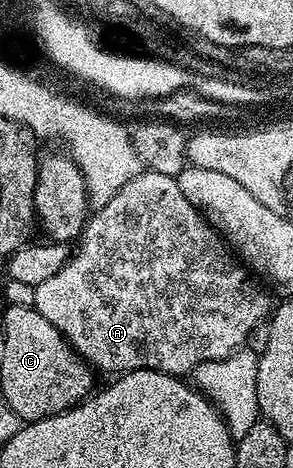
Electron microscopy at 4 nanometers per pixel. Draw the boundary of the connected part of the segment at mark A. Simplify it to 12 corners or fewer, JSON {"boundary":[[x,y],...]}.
{"boundary":[[145,169],[34,305],[97,371],[188,376],[267,292]]}

